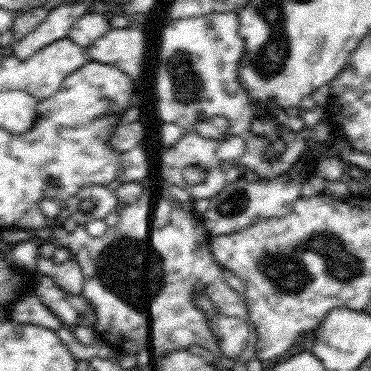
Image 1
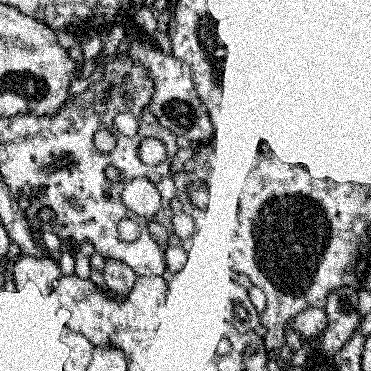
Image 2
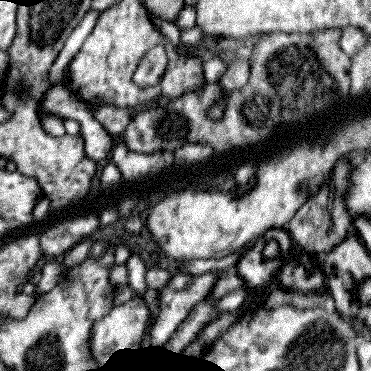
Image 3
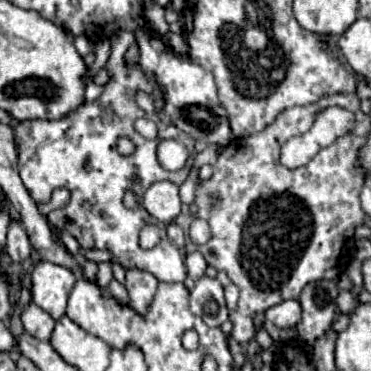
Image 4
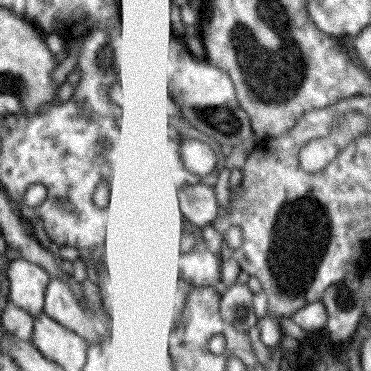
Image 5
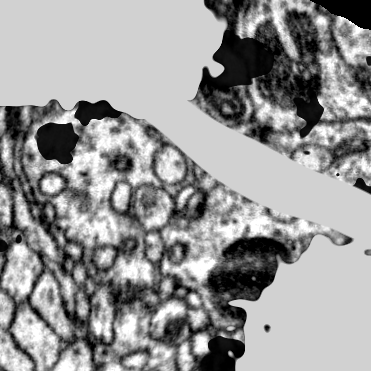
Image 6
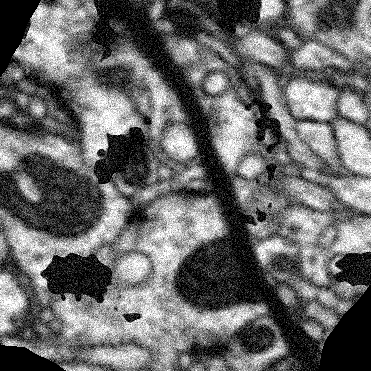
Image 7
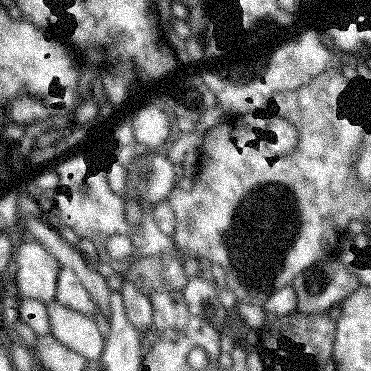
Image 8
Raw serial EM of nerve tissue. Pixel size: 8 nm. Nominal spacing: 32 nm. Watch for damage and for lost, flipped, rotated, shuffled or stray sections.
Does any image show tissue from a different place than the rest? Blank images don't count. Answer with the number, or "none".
3

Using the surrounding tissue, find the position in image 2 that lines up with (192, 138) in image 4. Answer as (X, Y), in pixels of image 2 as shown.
(172, 133)

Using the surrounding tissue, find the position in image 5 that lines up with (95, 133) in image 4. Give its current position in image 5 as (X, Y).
(73, 130)

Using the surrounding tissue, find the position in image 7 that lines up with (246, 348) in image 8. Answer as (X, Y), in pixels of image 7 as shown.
(302, 314)

